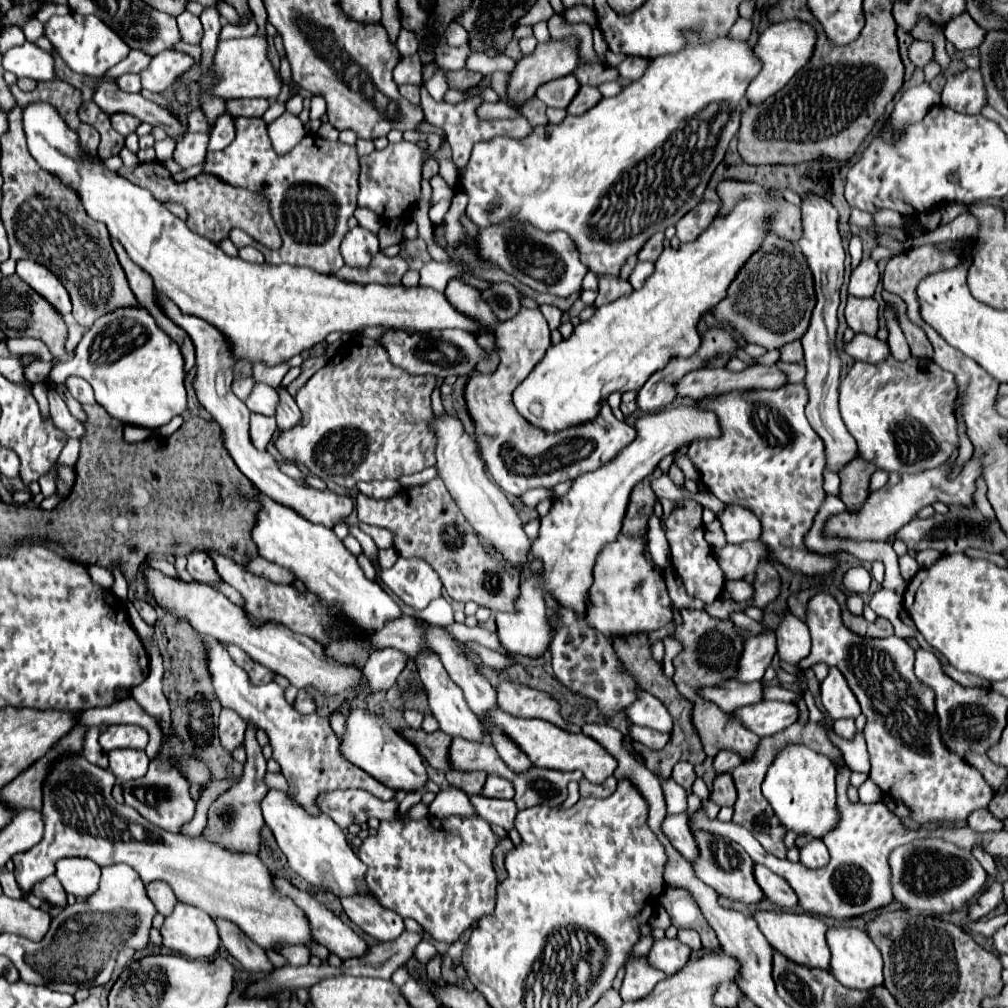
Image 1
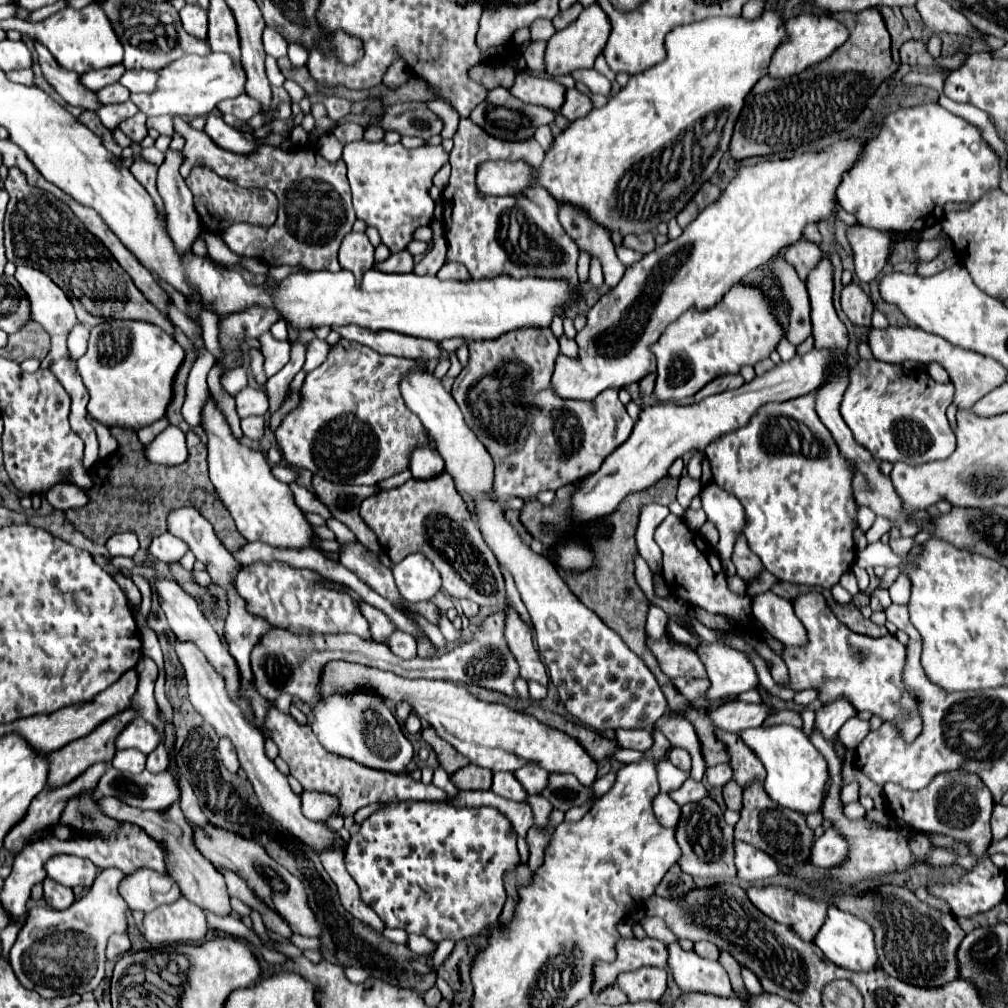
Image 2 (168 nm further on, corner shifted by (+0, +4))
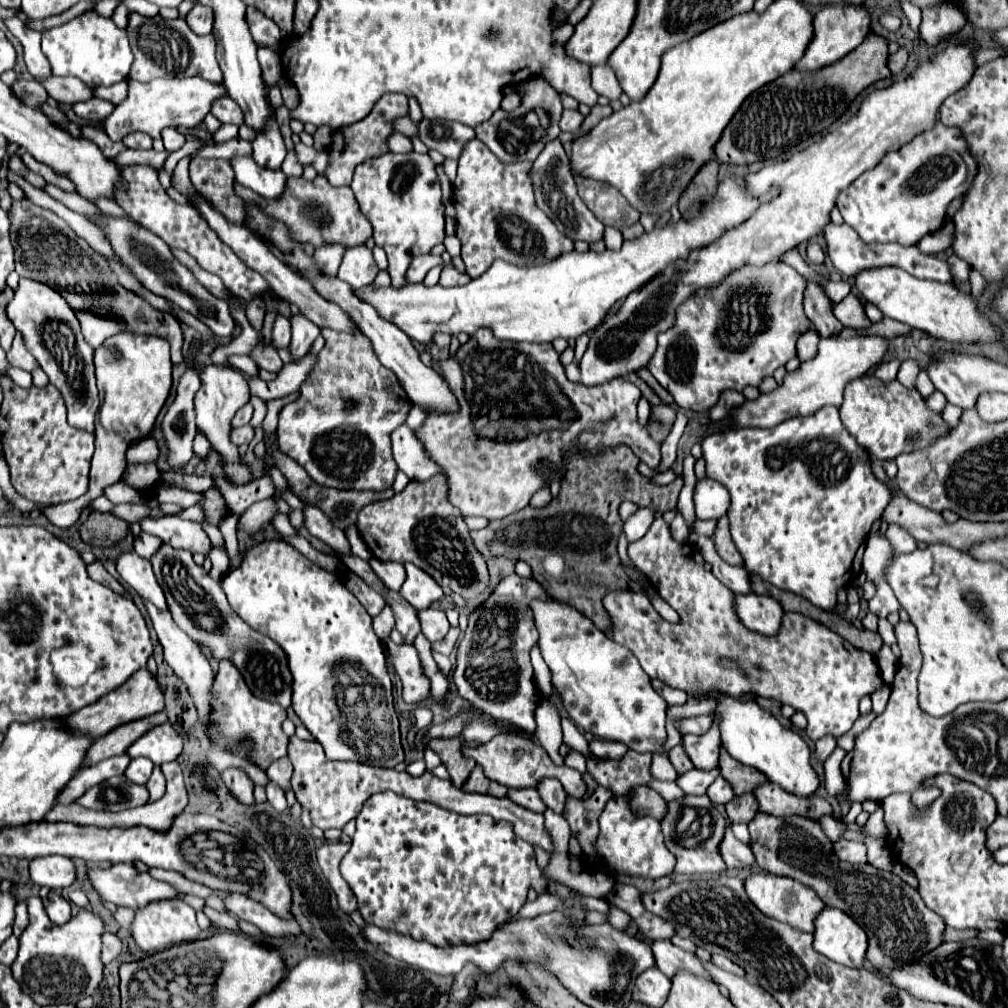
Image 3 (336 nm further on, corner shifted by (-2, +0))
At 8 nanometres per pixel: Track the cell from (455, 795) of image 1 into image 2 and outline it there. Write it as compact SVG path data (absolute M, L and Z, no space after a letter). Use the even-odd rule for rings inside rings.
M437 767L437 769L435 769L433 785L437 785L439 789L443 789L443 791L449 793L449 795L457 795L457 791L459 791L459 789L451 783L451 779L449 779L449 775L447 775L447 771L445 771L443 767Z

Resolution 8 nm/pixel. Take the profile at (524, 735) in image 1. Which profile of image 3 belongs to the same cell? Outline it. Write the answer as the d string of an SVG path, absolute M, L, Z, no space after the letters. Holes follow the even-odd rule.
M499 733L495 735L491 741L487 741L485 745L477 745L477 747L469 747L469 745L461 745L461 753L465 757L475 759L481 767L485 777L499 781L505 787L513 787L513 789L521 789L521 787L535 787L537 781L541 777L555 777L563 783L567 795L573 797L583 797L587 791L587 785L583 781L583 775L577 769L571 767L559 767L551 761L551 757L547 755L547 751L533 743L531 739L525 739L521 735L513 735L513 733Z

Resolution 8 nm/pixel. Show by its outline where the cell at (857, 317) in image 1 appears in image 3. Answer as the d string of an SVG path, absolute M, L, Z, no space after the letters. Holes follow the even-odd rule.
M849 293L843 301L839 301L833 307L833 313L841 321L841 325L845 325L845 327L853 327L853 329L871 327L871 321L863 309L863 301L853 293Z

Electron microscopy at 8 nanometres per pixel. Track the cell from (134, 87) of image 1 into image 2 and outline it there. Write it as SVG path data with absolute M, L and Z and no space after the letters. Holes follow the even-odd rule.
M111 83L107 87L103 87L97 93L97 101L101 105L111 105L111 103L123 103L129 99L129 91L121 85L121 83Z

